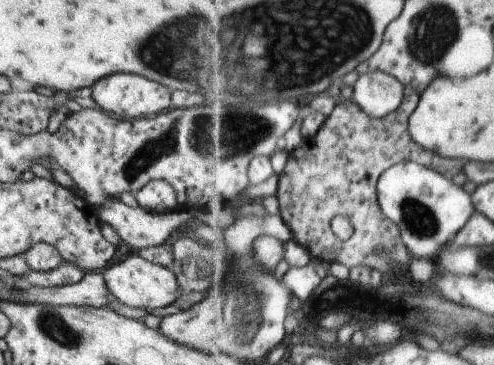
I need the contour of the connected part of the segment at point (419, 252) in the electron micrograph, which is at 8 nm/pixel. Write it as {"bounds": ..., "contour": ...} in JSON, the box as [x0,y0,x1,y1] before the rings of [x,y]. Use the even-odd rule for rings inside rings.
{"bounds":[379,161,478,261],"contour":[[[416,161],[402,162],[384,172],[379,182],[379,197],[388,218],[400,225],[414,258],[432,261],[446,244],[455,242],[458,232],[478,211],[472,193],[444,173]]]}

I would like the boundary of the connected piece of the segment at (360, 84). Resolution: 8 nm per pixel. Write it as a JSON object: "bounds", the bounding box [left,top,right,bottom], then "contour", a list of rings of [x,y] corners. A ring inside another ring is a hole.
{"bounds":[354,70,406,118],"contour":[[[379,70],[360,76],[354,85],[354,100],[370,116],[384,118],[405,102],[406,85],[393,74]]]}

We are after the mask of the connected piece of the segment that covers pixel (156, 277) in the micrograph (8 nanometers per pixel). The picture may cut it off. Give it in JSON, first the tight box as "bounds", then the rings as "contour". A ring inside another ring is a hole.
{"bounds":[102,252,180,313],"contour":[[[132,252],[126,260],[106,267],[102,272],[104,282],[106,282],[106,286],[114,298],[125,305],[147,310],[150,313],[157,308],[174,304],[180,295],[178,280],[170,268],[164,268],[160,264],[152,264],[136,252]]]}

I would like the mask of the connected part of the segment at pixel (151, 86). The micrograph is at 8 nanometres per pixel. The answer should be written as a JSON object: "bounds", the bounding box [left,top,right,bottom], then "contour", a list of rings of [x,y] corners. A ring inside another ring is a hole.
{"bounds":[91,72,172,119],"contour":[[[128,72],[104,76],[91,86],[91,95],[97,106],[122,119],[134,119],[166,112],[172,104],[171,91],[164,84],[148,80],[144,76],[134,76],[134,74]]]}

